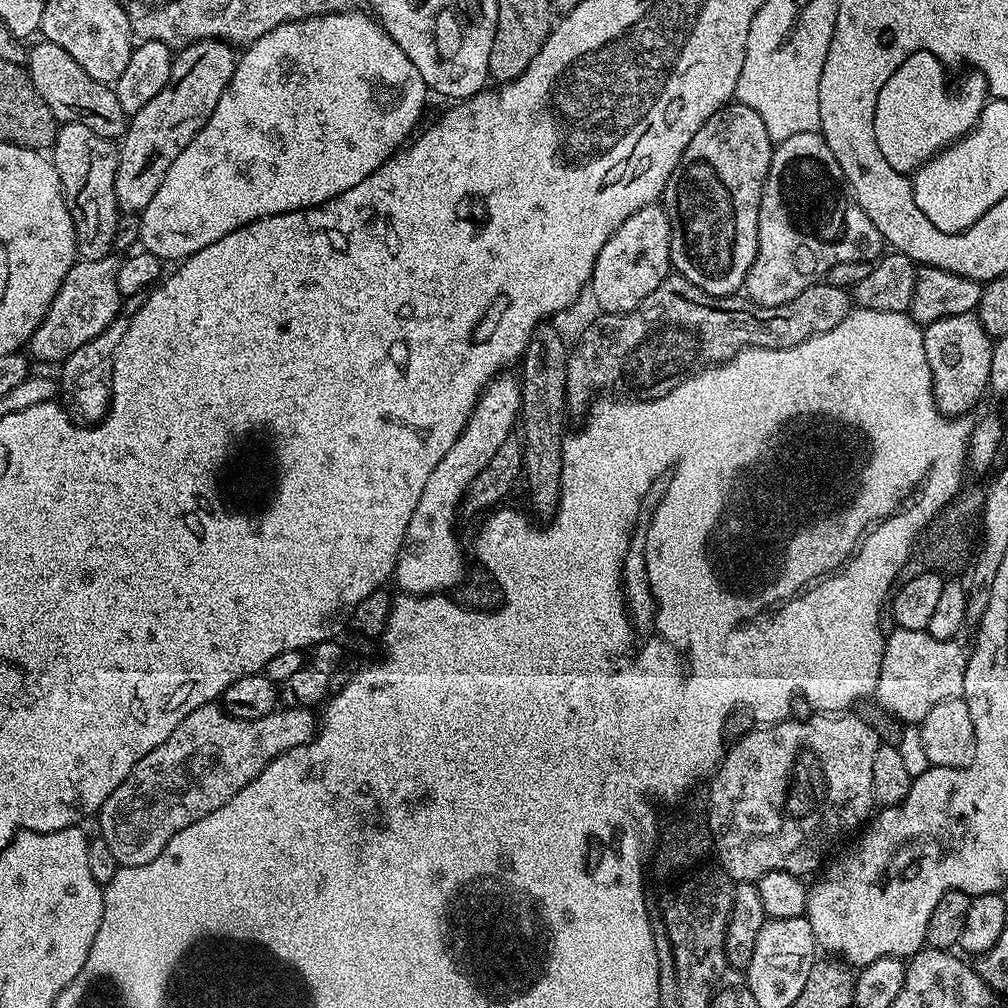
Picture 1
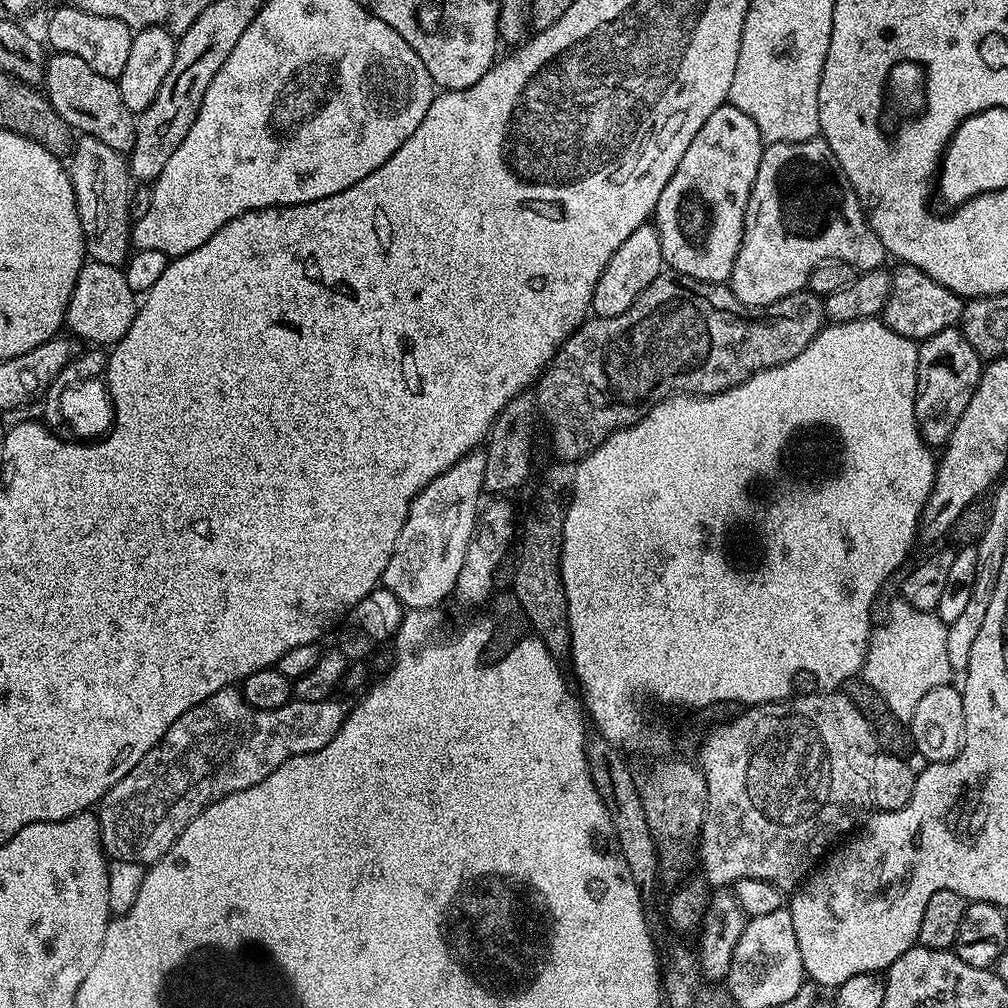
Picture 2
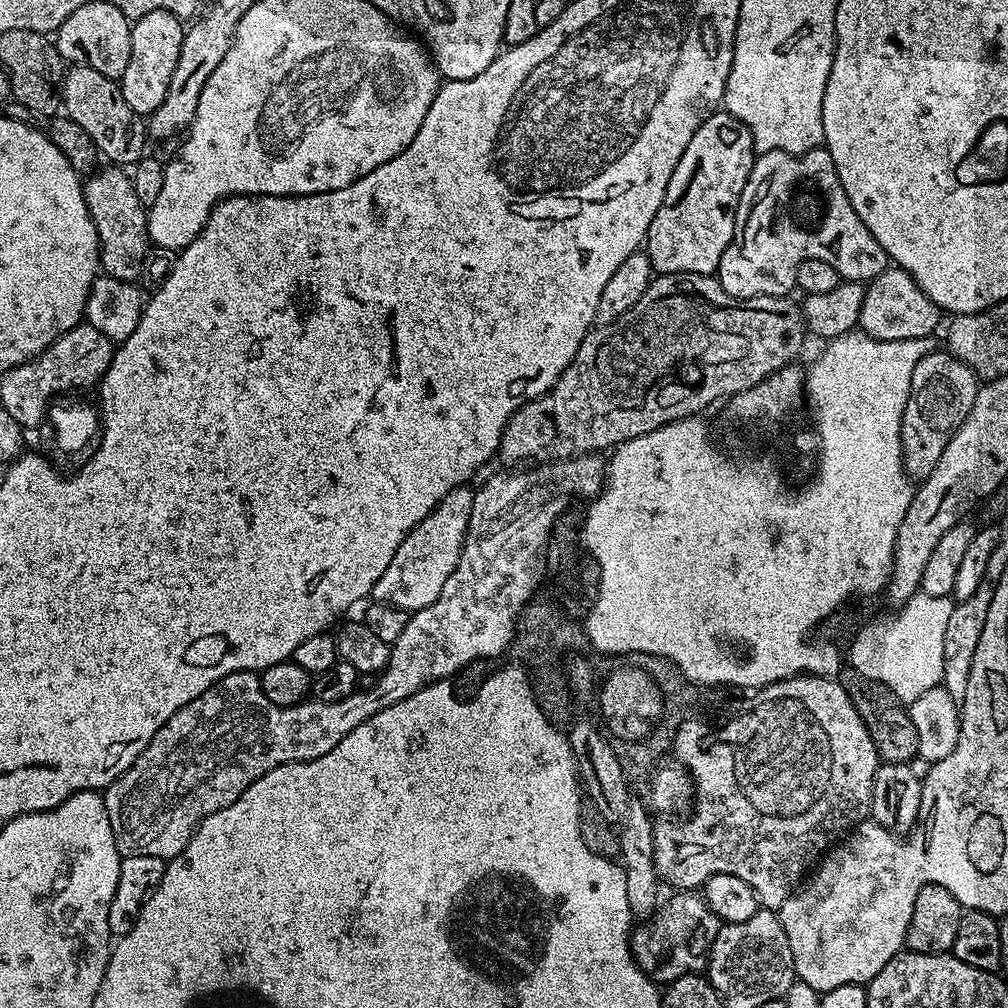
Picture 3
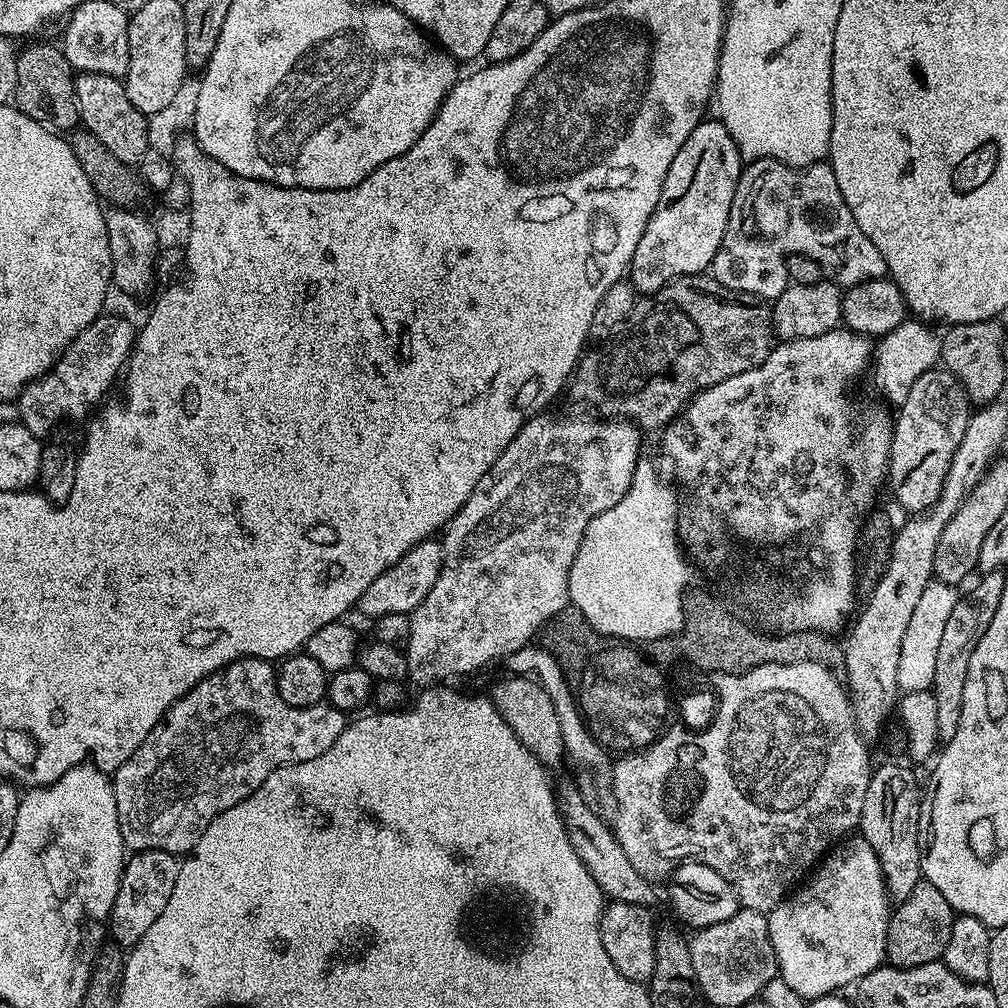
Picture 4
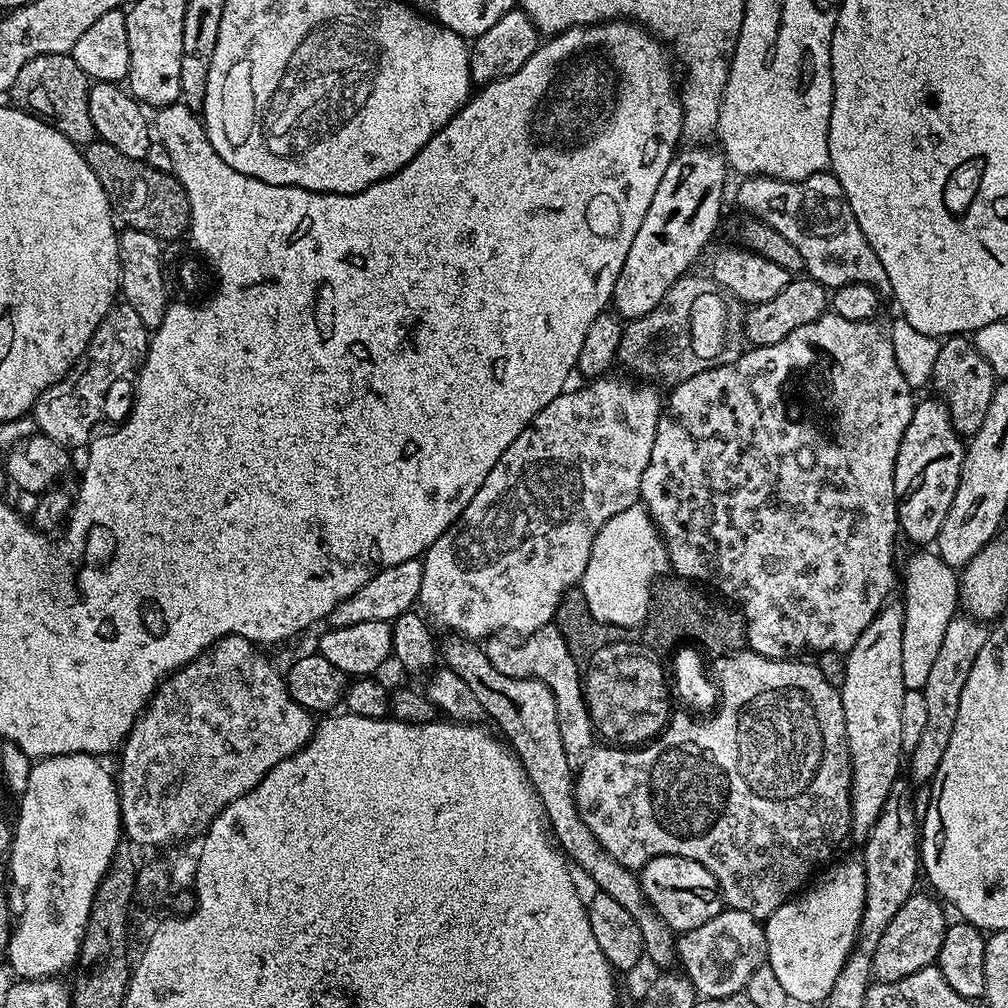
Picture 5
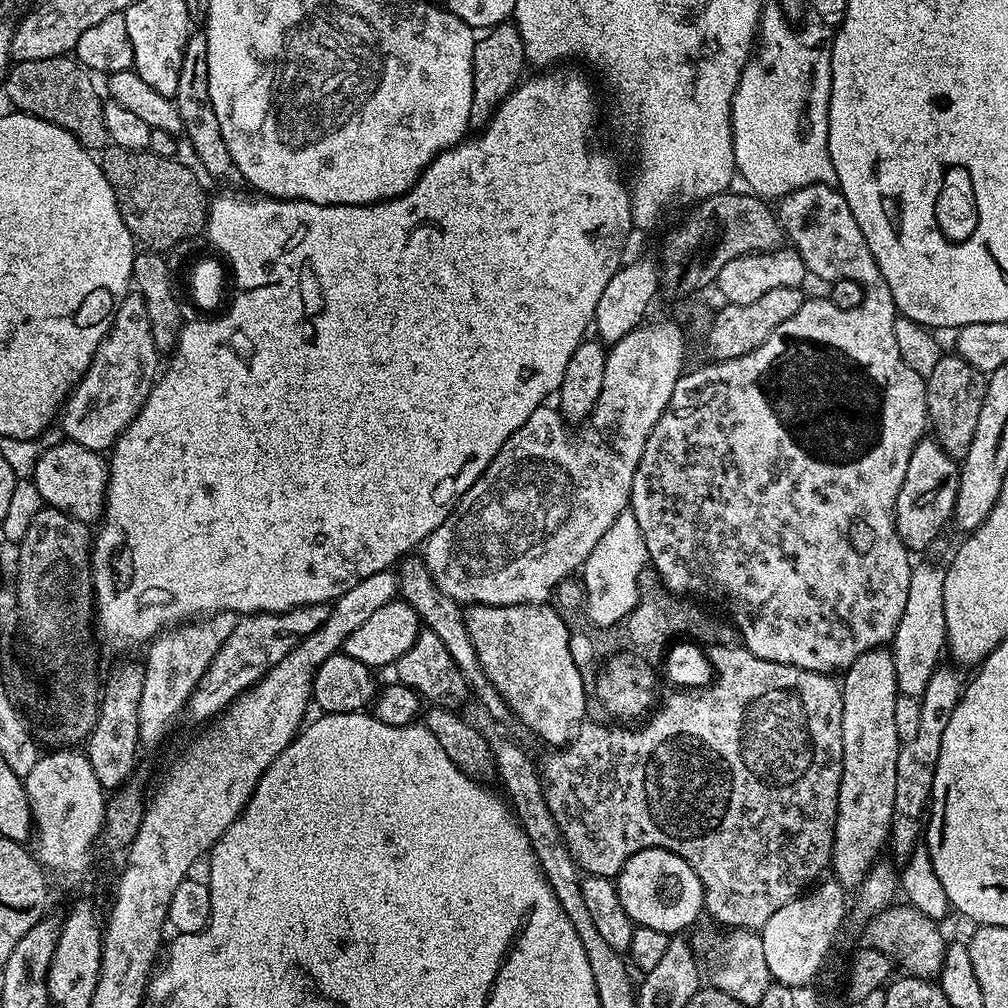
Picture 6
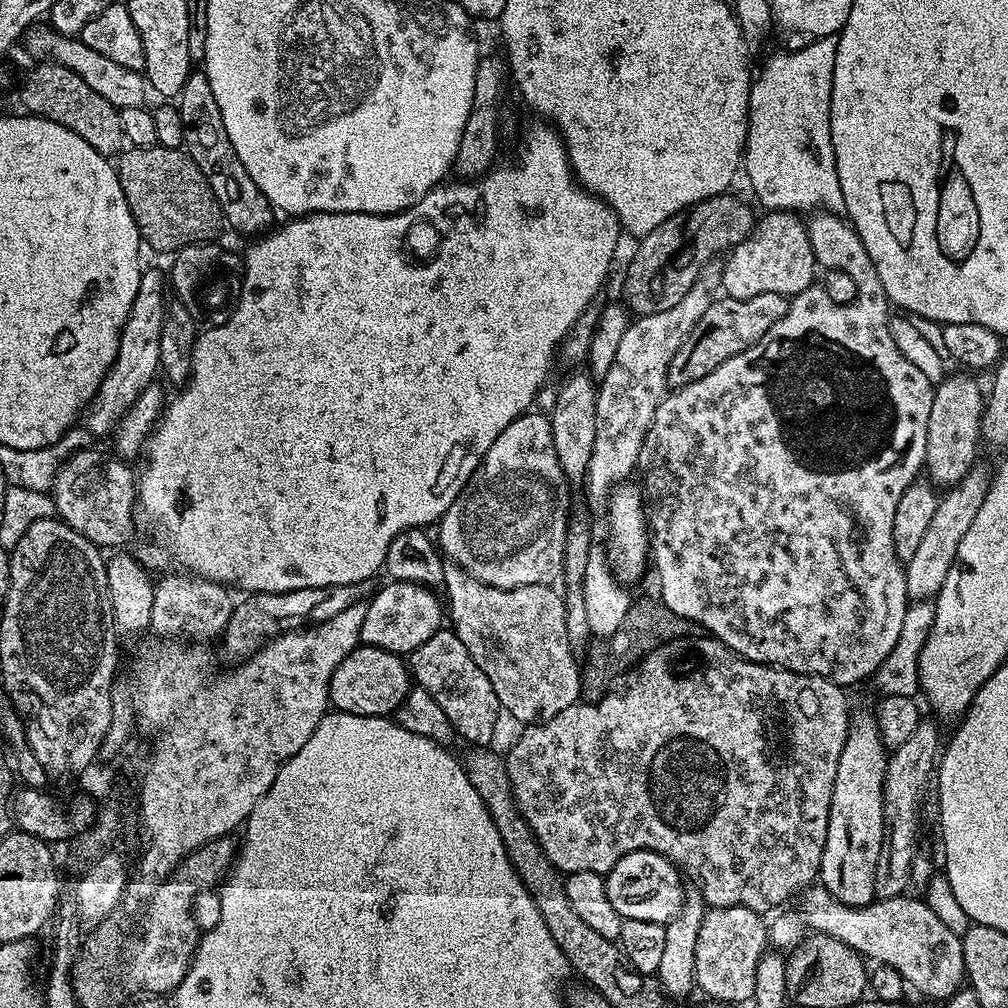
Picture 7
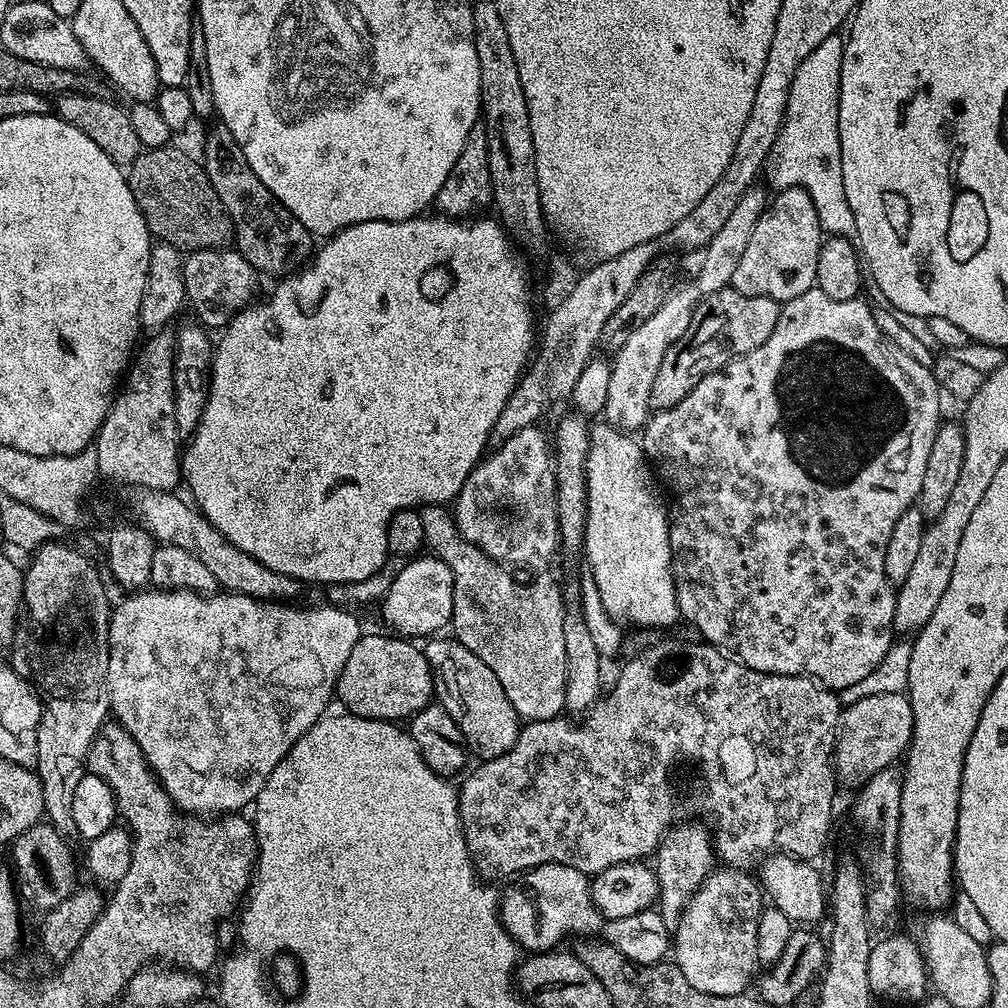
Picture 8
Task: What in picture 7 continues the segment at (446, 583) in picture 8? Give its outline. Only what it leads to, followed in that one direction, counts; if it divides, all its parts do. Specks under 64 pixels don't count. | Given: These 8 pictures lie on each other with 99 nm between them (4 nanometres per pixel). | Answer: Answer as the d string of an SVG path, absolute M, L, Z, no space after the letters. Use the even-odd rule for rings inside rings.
M392 580L385 588L375 589L374 595L367 601L366 618L362 622L360 644L369 644L382 650L390 650L397 654L411 654L426 642L435 632L441 631L446 620L446 612L442 600L436 597L433 589L422 584Z

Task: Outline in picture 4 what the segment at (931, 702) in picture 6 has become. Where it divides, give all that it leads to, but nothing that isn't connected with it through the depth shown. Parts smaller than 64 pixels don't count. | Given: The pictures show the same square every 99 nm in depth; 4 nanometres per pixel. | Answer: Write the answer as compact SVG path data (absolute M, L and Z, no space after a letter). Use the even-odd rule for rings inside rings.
M1003 571L983 573L979 577L981 580L968 593L964 592L959 597L946 626L943 627L930 689L934 694L934 702L938 702L938 734L941 741L954 738L954 730L958 730L958 718L962 718L962 690L966 690L966 674L970 674L970 657L974 655L974 646L982 642L986 626L990 626L994 619L998 602L1002 602L1002 590L1006 587L1004 576Z

